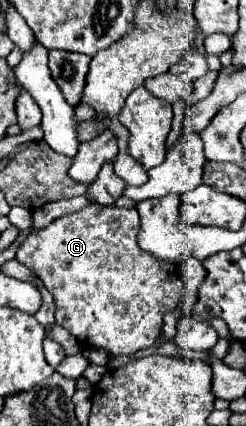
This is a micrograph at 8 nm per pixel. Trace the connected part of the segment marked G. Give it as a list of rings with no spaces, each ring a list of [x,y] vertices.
[[[88,204],[74,214],[56,218],[38,232],[34,230],[16,252],[16,260],[30,268],[54,296],[56,322],[76,336],[80,344],[102,348],[112,356],[130,356],[136,350],[154,346],[162,330],[162,316],[172,310],[186,292],[180,266],[160,262],[138,248],[138,228],[140,216],[134,208]]]

